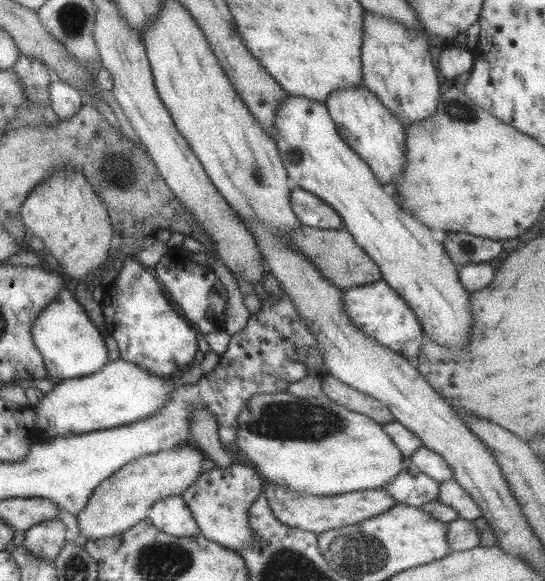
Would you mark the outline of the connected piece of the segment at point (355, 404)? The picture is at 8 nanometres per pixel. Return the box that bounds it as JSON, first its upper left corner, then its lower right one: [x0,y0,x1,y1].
[321,374,394,424]

